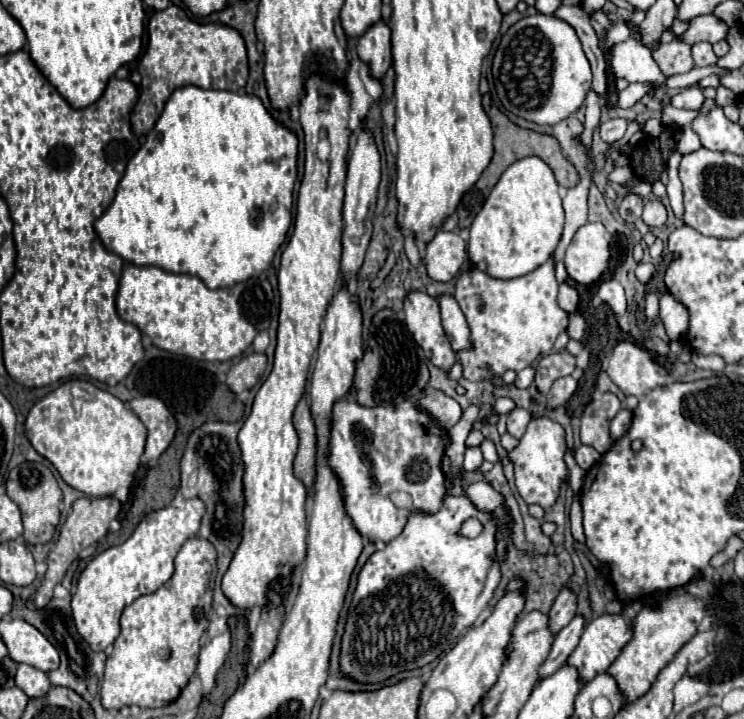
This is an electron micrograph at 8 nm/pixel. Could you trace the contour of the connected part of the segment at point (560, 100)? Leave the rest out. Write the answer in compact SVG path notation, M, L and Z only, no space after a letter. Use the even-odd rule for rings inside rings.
M534 14L518 20L500 40L492 78L502 106L534 124L558 124L574 114L592 84L592 72L572 26L556 16Z

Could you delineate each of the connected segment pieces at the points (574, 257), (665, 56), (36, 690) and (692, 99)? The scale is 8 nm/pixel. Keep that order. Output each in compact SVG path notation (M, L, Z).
M586 222L566 248L564 264L568 276L578 284L596 282L610 260L610 234L602 222Z
M672 40L668 44L660 44L658 50L652 52L656 64L664 72L666 78L676 76L676 74L686 74L694 68L694 60L690 54L690 44Z
M18 664L18 672L16 672L16 686L20 690L24 690L26 696L30 698L40 698L48 692L50 688L50 680L46 676L46 672L40 672L38 668L30 666L30 664Z
M696 86L684 88L680 94L670 98L670 104L674 108L686 108L686 110L698 110L702 106L702 102L704 102L704 96L702 96L700 88L696 88Z

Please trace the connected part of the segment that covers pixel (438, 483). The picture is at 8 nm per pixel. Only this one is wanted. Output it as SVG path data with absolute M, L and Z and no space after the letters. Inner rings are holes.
M352 398L340 400L332 412L328 464L340 478L346 512L352 518L356 530L362 536L366 536L370 542L376 542L376 540L390 542L392 538L396 538L402 532L406 518L412 510L422 510L422 512L434 514L442 506L442 500L446 496L444 474L440 470L444 448L446 448L446 432L438 426L438 422L434 418L430 418L428 414L418 410L414 402L366 408L366 406L356 404L356 400L352 400ZM394 492L408 494L412 500L412 506L398 508L390 498Z

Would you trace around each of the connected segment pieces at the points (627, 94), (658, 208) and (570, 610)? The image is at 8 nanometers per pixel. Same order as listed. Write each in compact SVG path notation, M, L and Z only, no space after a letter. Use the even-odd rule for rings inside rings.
M630 84L624 92L620 92L620 98L618 98L618 108L632 108L642 96L646 96L648 90L654 90L650 84Z
M650 198L644 206L644 214L642 214L642 220L654 228L654 226L664 226L668 214L666 214L666 206L658 200L658 198Z
M564 588L548 612L550 632L558 634L574 618L574 614L576 614L576 596L570 588Z

